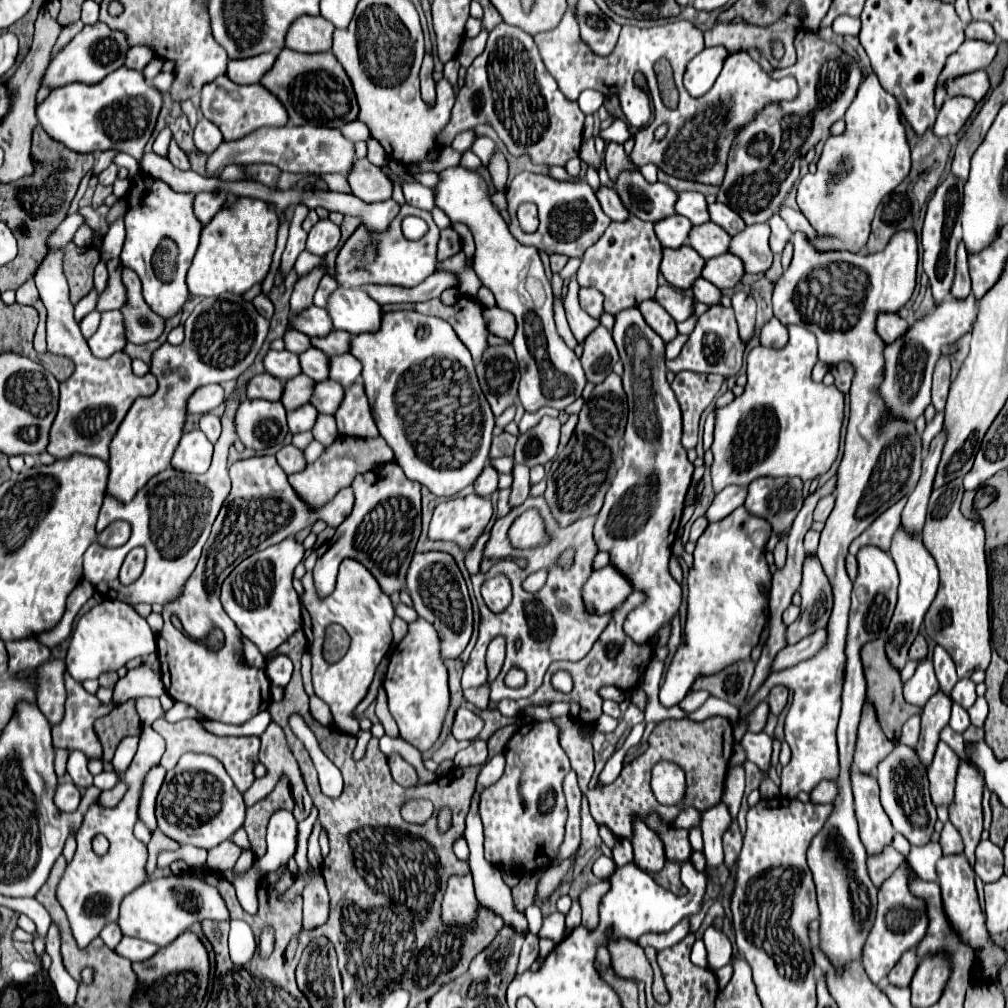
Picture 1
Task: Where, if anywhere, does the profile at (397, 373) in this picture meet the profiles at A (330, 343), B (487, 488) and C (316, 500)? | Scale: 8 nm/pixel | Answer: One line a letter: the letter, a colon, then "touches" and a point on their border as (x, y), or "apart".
A: touches (351, 343)
B: touches (480, 474)
C: touches (389, 445)

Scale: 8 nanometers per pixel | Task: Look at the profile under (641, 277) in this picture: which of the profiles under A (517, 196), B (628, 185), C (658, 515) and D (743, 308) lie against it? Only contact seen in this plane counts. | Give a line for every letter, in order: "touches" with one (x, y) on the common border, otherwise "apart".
A: touches (596, 241)
B: touches (643, 220)
C: touches (624, 308)
D: apart

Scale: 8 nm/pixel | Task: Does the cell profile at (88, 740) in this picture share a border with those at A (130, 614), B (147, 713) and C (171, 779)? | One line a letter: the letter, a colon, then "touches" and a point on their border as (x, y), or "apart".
A: touches (73, 677)
B: apart
C: apart

